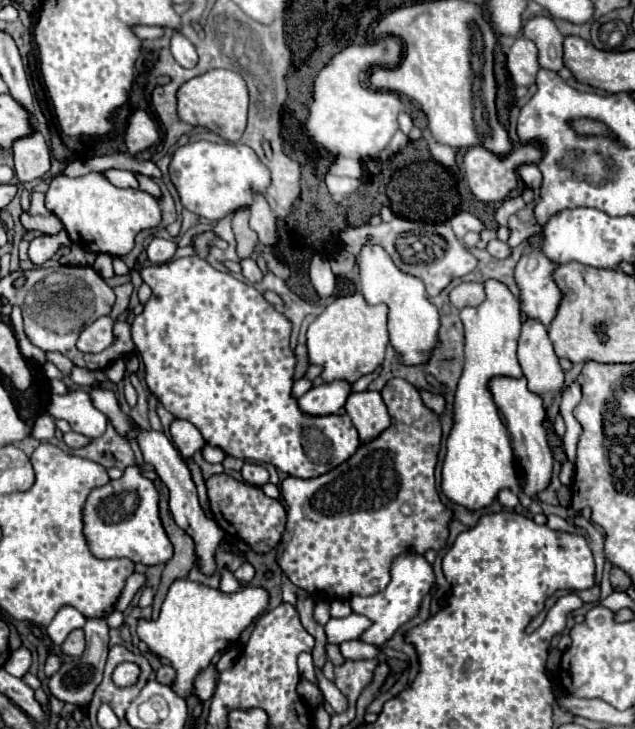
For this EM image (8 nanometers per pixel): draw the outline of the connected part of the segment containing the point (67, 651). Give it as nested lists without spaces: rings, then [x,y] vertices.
[[[74,629],[68,637],[66,637],[66,641],[62,643],[62,653],[64,655],[70,655],[70,657],[80,657],[82,653],[84,653],[84,647],[86,647],[86,643],[84,643],[84,631],[82,629]]]

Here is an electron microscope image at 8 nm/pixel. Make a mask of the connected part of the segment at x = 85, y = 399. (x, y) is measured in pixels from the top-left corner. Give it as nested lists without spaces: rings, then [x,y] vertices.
[[[82,389],[68,395],[52,395],[48,413],[56,419],[68,421],[74,433],[86,435],[90,439],[104,435],[108,425],[106,415],[94,407],[90,395]]]

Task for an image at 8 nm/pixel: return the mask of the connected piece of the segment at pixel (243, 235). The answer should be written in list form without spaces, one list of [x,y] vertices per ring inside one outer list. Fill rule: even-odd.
[[[240,209],[232,217],[232,231],[234,231],[236,241],[238,241],[238,257],[240,259],[252,257],[254,255],[254,247],[258,245],[258,235],[250,229],[248,217],[250,217],[248,209]]]

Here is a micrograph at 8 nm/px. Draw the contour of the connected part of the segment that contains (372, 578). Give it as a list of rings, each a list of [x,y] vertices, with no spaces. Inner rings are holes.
[[[404,379],[388,381],[382,389],[382,399],[392,417],[392,425],[378,439],[360,445],[356,455],[326,475],[314,479],[288,477],[282,481],[282,497],[288,505],[288,523],[278,545],[278,563],[296,587],[322,597],[314,609],[314,619],[320,625],[328,623],[330,595],[336,599],[384,591],[390,583],[388,567],[394,557],[406,549],[414,549],[416,553],[426,553],[428,549],[440,551],[448,539],[448,523],[452,513],[442,505],[434,483],[434,467],[442,437],[438,415],[422,403],[418,389]],[[402,505],[410,505],[412,513],[404,515],[400,511]]]

